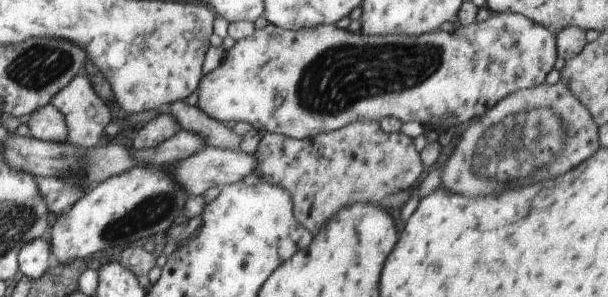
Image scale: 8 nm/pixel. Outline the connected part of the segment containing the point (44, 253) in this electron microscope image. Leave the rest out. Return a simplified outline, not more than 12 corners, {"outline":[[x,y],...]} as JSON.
{"outline":[[48,239],[29,241],[19,254],[19,269],[37,279],[49,268]]}

